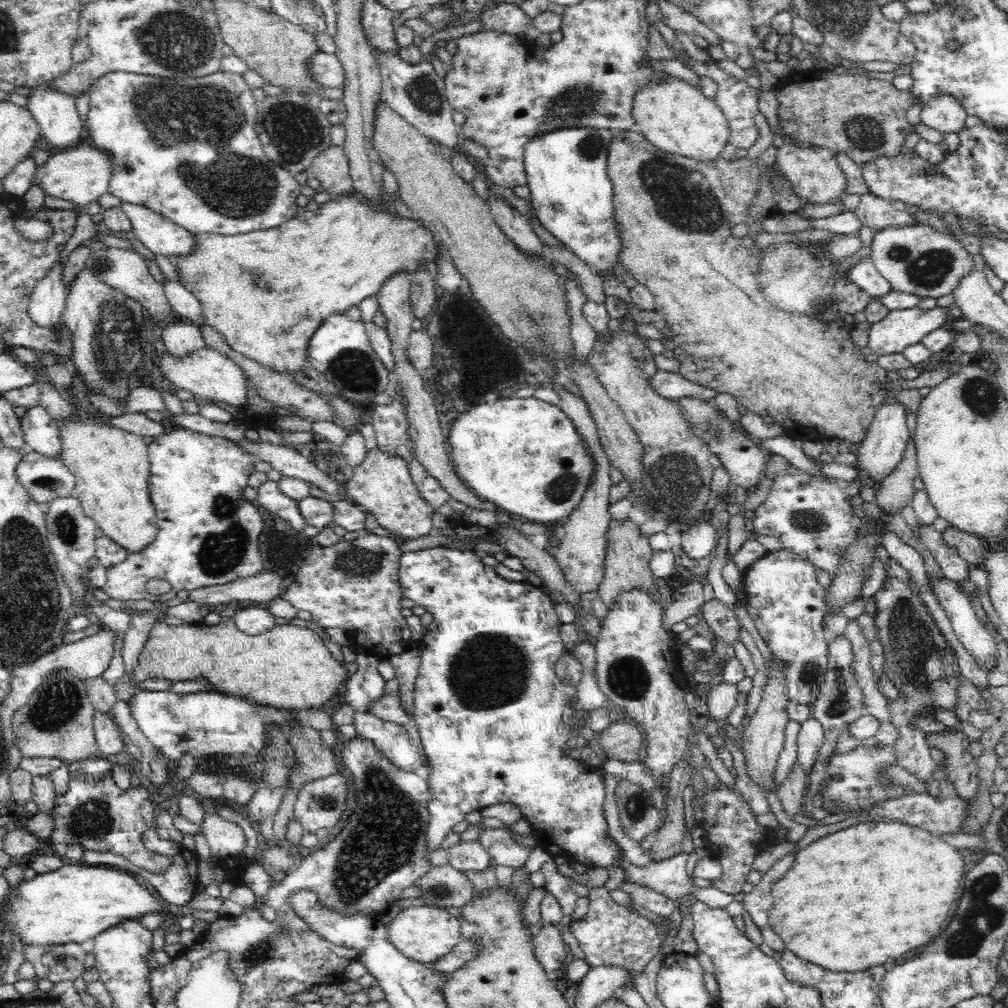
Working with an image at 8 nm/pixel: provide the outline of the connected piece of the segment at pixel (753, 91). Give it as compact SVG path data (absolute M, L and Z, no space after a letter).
M672 44L672 52L674 52L676 58L679 58L680 62L701 76L708 76L712 78L716 84L719 85L719 89L715 95L716 104L722 109L724 116L729 124L729 143L736 146L736 149L750 149L754 146L756 138L758 138L758 129L756 128L756 123L754 123L754 118L760 116L760 110L758 109L758 97L759 92L757 88L750 87L742 79L736 79L732 77L730 73L722 69L719 65L716 65L714 61L700 62L692 59L686 51L680 51L678 44Z

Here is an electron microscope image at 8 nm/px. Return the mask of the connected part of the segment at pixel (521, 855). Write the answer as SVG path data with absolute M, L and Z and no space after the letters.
M485 828L476 842L482 844L494 864L512 867L515 870L524 866L531 853L530 848L515 842L511 834L503 828Z

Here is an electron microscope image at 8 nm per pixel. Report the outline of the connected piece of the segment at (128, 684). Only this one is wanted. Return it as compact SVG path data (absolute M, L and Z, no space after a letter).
M222 617L216 625L184 623L172 626L164 621L156 621L142 647L138 664L133 668L131 681L120 678L113 686L117 699L127 701L132 694L135 695L139 691L138 686L144 680L154 677L172 682L206 677L210 681L210 687L214 687L218 693L234 695L261 706L300 710L323 707L327 701L334 699L338 686L350 675L346 665L332 656L318 632L287 622L274 626L265 634L250 636L235 626L233 618Z

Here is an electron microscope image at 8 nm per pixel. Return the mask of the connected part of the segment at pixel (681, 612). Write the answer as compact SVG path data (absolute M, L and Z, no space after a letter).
M699 581L684 582L684 585L678 589L675 600L664 610L662 627L670 633L676 622L684 621L688 616L696 615L707 600L707 591Z

